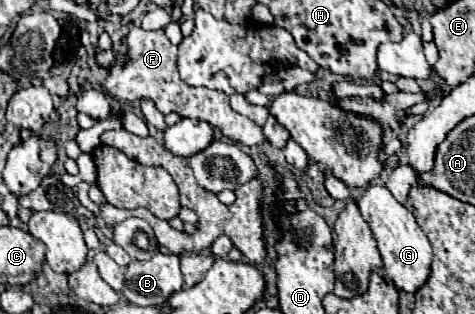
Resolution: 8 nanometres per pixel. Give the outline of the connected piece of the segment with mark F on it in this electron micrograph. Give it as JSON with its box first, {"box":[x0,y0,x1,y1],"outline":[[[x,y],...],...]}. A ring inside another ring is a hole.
{"box":[105,28,265,146],"outline":[[[133,28],[125,36],[123,42],[127,46],[125,64],[113,66],[105,80],[105,88],[113,98],[117,98],[119,102],[121,100],[135,102],[135,100],[149,98],[155,102],[155,106],[161,114],[175,112],[183,118],[205,120],[233,142],[239,142],[245,146],[261,146],[265,142],[263,128],[259,124],[255,124],[253,120],[249,120],[247,116],[241,116],[235,110],[231,110],[227,94],[223,94],[219,90],[209,90],[209,88],[193,88],[193,86],[187,86],[179,78],[177,64],[175,64],[177,46],[173,46],[169,42],[169,38],[165,36],[165,30],[147,32],[143,28]]]}

